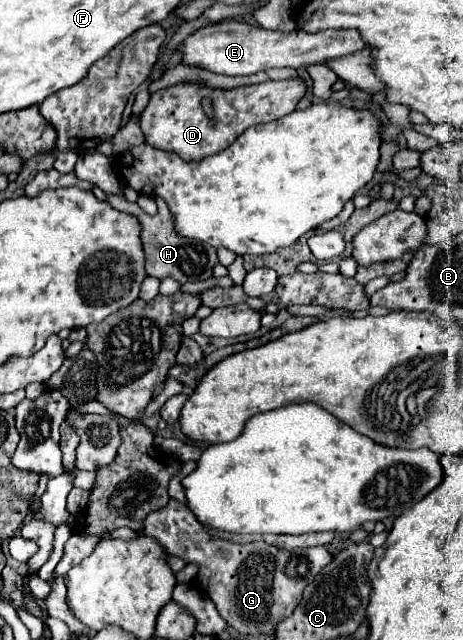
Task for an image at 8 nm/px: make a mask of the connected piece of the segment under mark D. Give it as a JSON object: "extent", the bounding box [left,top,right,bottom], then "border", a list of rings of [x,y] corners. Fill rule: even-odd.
{"extent":[140,78,306,162],"border":[[[300,78],[294,80],[268,80],[254,86],[240,88],[210,88],[202,82],[182,82],[152,94],[148,106],[140,114],[140,128],[146,142],[154,148],[174,152],[186,162],[200,162],[210,154],[226,150],[246,128],[278,120],[296,110],[298,100],[306,94],[306,84]],[[200,98],[212,98],[214,116],[206,116],[200,106]]]}

